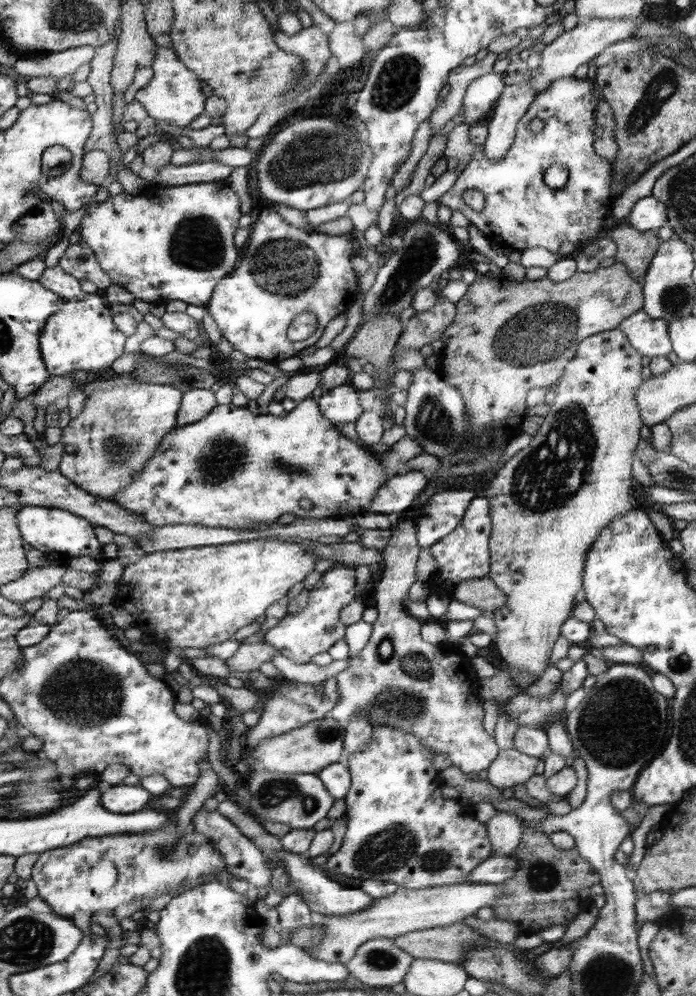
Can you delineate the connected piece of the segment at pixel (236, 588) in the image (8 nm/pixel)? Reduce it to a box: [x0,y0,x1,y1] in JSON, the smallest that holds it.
[111,540,318,676]

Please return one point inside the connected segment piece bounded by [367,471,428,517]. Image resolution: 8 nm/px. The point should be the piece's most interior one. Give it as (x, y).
(396, 495)

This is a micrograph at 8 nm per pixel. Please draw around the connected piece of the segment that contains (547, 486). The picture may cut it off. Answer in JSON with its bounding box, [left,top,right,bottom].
[482,329,645,682]

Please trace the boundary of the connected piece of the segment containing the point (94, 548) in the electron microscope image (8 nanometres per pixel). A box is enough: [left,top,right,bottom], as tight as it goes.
[17,505,102,558]

